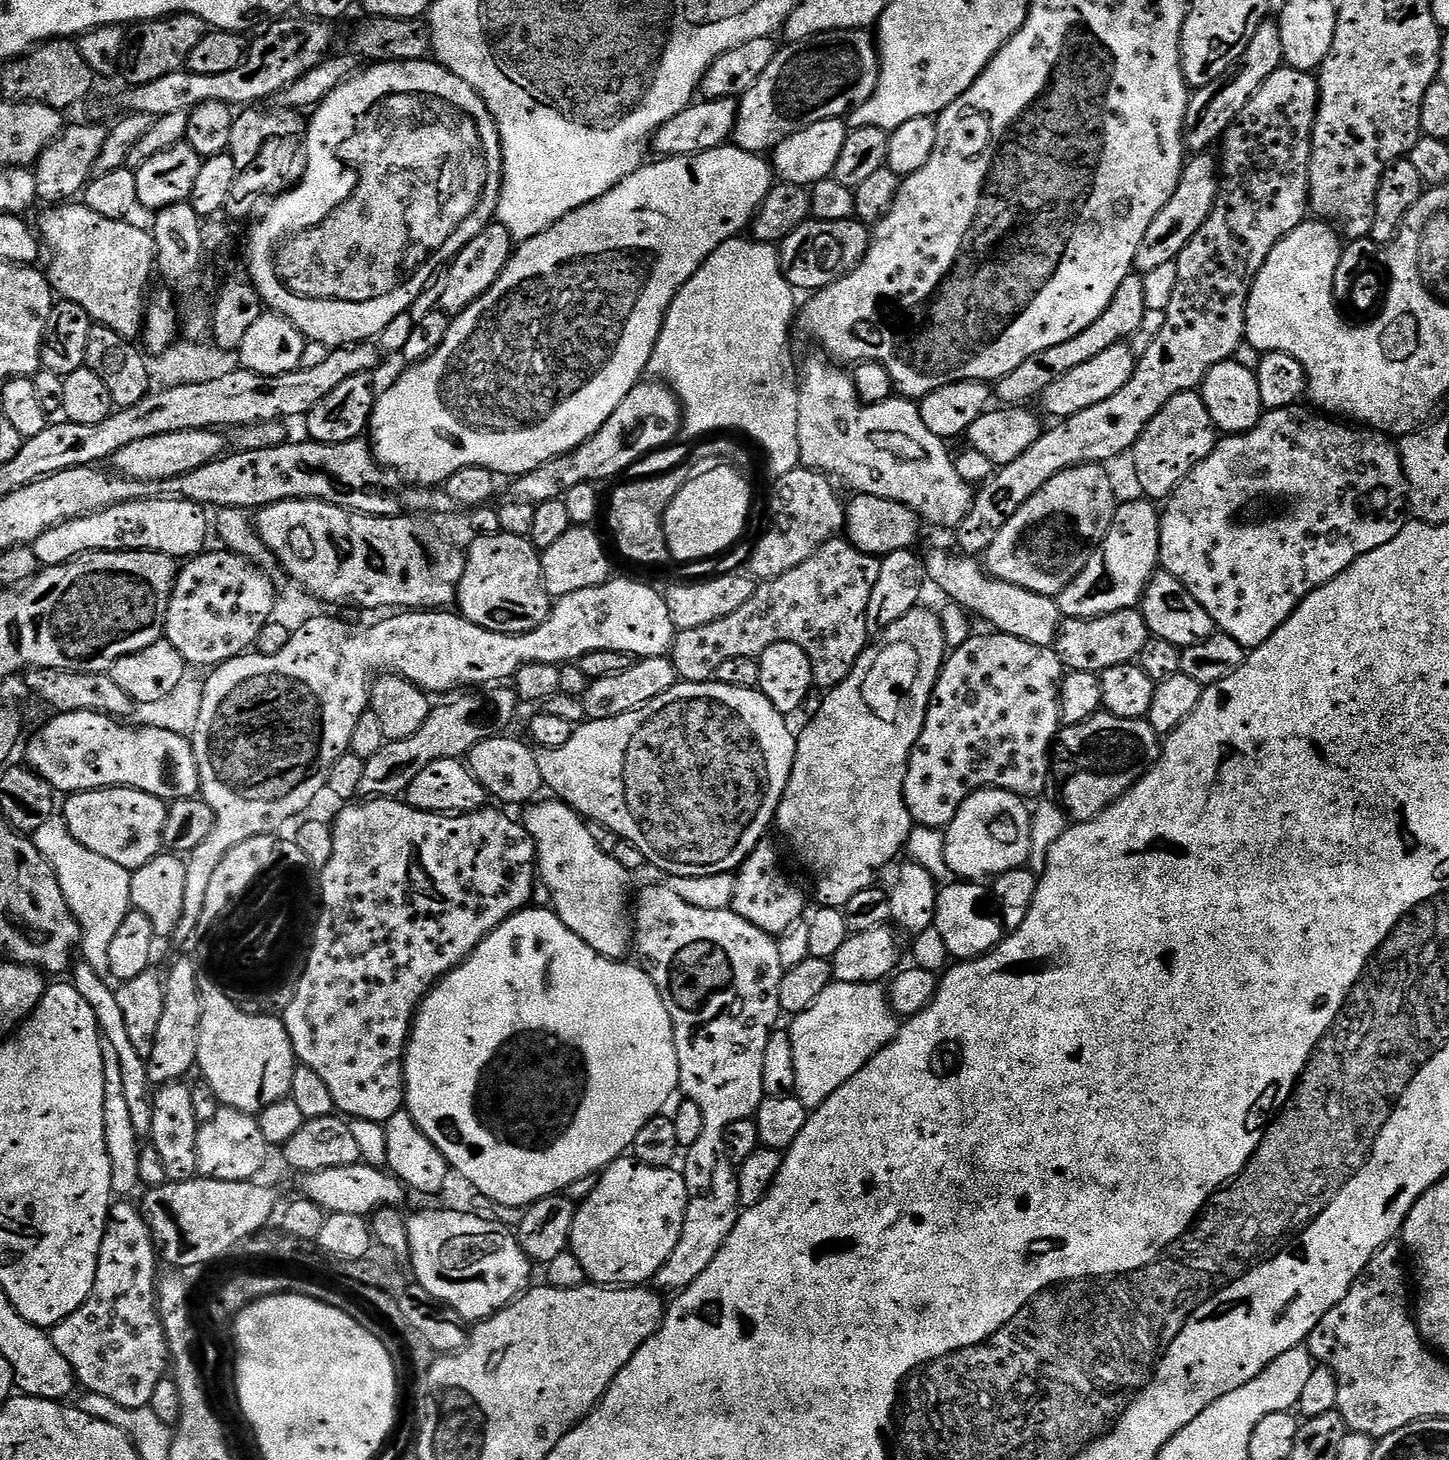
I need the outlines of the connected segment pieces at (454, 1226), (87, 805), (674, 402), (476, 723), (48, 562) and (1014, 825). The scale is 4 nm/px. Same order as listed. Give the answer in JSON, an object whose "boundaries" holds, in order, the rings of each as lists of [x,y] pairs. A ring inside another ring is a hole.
{"boundaries":[[[[432,1208],[429,1212],[416,1212],[407,1217],[410,1267],[416,1275],[413,1276],[415,1283],[423,1286],[429,1294],[434,1294],[434,1298],[442,1298],[446,1306],[458,1310],[465,1322],[479,1322],[489,1320],[494,1313],[501,1312],[517,1296],[523,1296],[528,1291],[533,1283],[534,1261],[526,1254],[526,1250],[522,1250],[511,1227],[487,1215],[465,1211]]],[[[103,788],[97,792],[74,792],[63,801],[62,817],[70,834],[88,850],[135,870],[146,866],[164,848],[168,804],[133,788]]],[[[641,382],[635,384],[622,398],[618,410],[606,418],[606,422],[582,446],[573,452],[555,456],[540,468],[530,470],[522,477],[513,479],[512,496],[521,500],[527,506],[535,506],[542,502],[559,500],[570,491],[573,486],[596,484],[600,480],[608,480],[619,472],[627,470],[631,464],[636,464],[647,452],[668,444],[682,428],[682,409],[680,400],[669,385],[663,382]]],[[[492,686],[487,690],[474,690],[470,696],[460,694],[457,700],[449,704],[436,704],[432,713],[422,722],[422,726],[414,734],[401,740],[387,741],[374,758],[364,761],[362,770],[362,786],[360,796],[364,798],[400,798],[407,793],[410,782],[430,766],[430,762],[438,762],[442,758],[458,760],[467,757],[478,742],[489,740],[507,733],[516,716],[518,697],[515,687]]],[[[175,498],[135,500],[134,502],[126,502],[125,504],[119,504],[118,506],[110,506],[109,508],[104,508],[100,512],[91,512],[88,516],[79,516],[78,518],[74,518],[73,520],[62,522],[58,526],[54,526],[50,530],[46,530],[30,546],[34,550],[34,554],[38,558],[38,562],[44,568],[53,568],[54,566],[58,566],[59,564],[64,564],[67,562],[67,560],[73,560],[73,558],[75,558],[76,556],[81,556],[83,552],[161,552],[162,554],[166,554],[167,556],[173,558],[181,558],[180,556],[184,556],[183,558],[191,558],[193,556],[198,556],[201,552],[205,551],[207,545],[204,543],[206,543],[208,540],[208,528],[210,532],[210,516],[208,520],[208,516],[204,512],[207,512],[205,505],[195,504],[194,502],[190,502],[189,500],[178,500]]],[[[983,788],[981,792],[975,792],[970,798],[962,802],[958,814],[948,823],[944,835],[946,846],[946,866],[950,866],[953,877],[961,881],[983,881],[983,876],[995,878],[1004,872],[1015,868],[1023,868],[1029,863],[1032,854],[1030,842],[1030,826],[1032,814],[1027,804],[1021,797],[1001,788]]]]}

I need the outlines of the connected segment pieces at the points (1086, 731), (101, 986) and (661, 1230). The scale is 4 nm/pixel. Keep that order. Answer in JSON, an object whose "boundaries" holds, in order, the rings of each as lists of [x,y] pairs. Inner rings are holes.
{"boundaries":[[[[1106,711],[1094,713],[1086,722],[1061,727],[1050,753],[1050,772],[1060,779],[1058,803],[1068,813],[1069,821],[1093,820],[1108,809],[1119,796],[1125,796],[1151,770],[1160,756],[1161,737],[1148,725],[1147,719],[1118,718]]],[[[85,962],[77,963],[71,969],[70,983],[78,990],[78,994],[82,994],[82,998],[86,998],[86,1002],[90,1002],[90,1010],[94,1010],[94,1014],[98,1018],[103,1039],[109,1040],[119,1055],[119,1061],[122,1066],[123,1089],[127,1107],[129,1107],[133,1118],[134,1130],[140,1138],[151,1137],[153,1097],[150,1093],[153,1091],[154,1085],[147,1076],[148,1062],[142,1058],[142,1054],[138,1054],[138,1049],[130,1043],[130,1034],[126,1030],[126,1021],[122,1018],[122,1010],[118,1007],[116,988],[107,979],[99,977],[97,971]]],[[[621,1158],[599,1173],[600,1181],[594,1192],[578,1204],[570,1250],[582,1262],[589,1281],[601,1286],[644,1286],[670,1258],[686,1218],[688,1191],[683,1171],[675,1167],[651,1168],[635,1158]]]]}

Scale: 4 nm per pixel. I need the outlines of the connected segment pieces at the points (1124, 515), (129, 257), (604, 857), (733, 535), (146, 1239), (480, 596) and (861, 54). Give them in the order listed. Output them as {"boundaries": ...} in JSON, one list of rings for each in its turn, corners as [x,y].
{"boundaries":[[[[1147,498],[1117,503],[1110,530],[1086,562],[1086,570],[1060,592],[1061,617],[1089,620],[1139,605],[1160,563],[1160,517],[1157,505]]],[[[65,202],[43,210],[38,235],[43,247],[56,255],[56,268],[46,272],[53,293],[60,300],[82,306],[96,324],[135,341],[144,331],[148,283],[158,268],[151,231],[131,224],[133,221],[128,218],[102,218],[83,202]]],[[[547,799],[533,803],[522,823],[536,847],[538,876],[552,895],[551,907],[599,956],[623,961],[634,944],[630,892],[628,896],[633,877],[594,842],[585,817],[558,799]]],[[[718,466],[698,474],[670,502],[664,515],[668,554],[675,560],[708,560],[724,552],[744,532],[752,508],[752,488],[736,466]]],[[[120,1198],[109,1208],[94,1290],[81,1308],[74,1310],[74,1314],[51,1328],[50,1335],[54,1346],[58,1346],[58,1354],[62,1354],[66,1362],[70,1362],[81,1389],[102,1394],[102,1398],[111,1398],[113,1402],[118,1402],[118,1406],[146,1408],[154,1398],[154,1386],[158,1386],[158,1382],[165,1379],[169,1371],[170,1357],[168,1339],[156,1305],[158,1249],[150,1226],[144,1220],[143,1211],[137,1205],[135,1208],[131,1202],[131,1199]]],[[[502,530],[496,536],[476,536],[473,541],[473,544],[466,548],[462,582],[456,591],[459,615],[486,630],[505,632],[511,636],[521,636],[546,622],[554,600],[544,585],[544,571],[540,565],[541,553],[532,545],[527,535],[515,536],[508,530]]],[[[855,28],[812,36],[797,44],[785,43],[777,51],[774,62],[762,70],[762,78],[758,78],[758,82],[754,82],[754,86],[739,97],[731,143],[747,152],[771,153],[786,138],[790,138],[790,134],[798,134],[806,130],[806,126],[814,126],[814,122],[847,117],[855,108],[866,103],[870,94],[874,94],[879,77],[880,53],[871,31]]]]}

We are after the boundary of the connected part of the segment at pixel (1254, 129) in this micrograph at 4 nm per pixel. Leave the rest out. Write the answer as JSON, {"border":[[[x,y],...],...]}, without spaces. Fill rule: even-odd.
{"border":[[[1282,66],[1278,70],[1274,70],[1274,74],[1270,74],[1270,78],[1266,78],[1266,82],[1262,82],[1258,94],[1254,94],[1254,98],[1250,98],[1250,102],[1246,102],[1246,110],[1242,110],[1240,117],[1226,129],[1222,137],[1224,160],[1222,156],[1218,164],[1219,191],[1216,193],[1216,204],[1212,208],[1212,213],[1208,216],[1208,221],[1200,227],[1198,234],[1194,234],[1194,238],[1190,238],[1188,245],[1181,250],[1179,256],[1174,261],[1178,270],[1178,282],[1174,286],[1174,298],[1170,298],[1170,306],[1166,315],[1163,317],[1163,320],[1165,319],[1164,325],[1157,330],[1156,337],[1148,344],[1148,349],[1144,353],[1142,351],[1139,353],[1136,361],[1136,369],[1130,378],[1130,382],[1126,382],[1126,386],[1122,386],[1122,390],[1118,390],[1118,394],[1113,394],[1111,398],[1106,398],[1106,402],[1098,402],[1098,406],[1090,406],[1090,410],[1082,410],[1078,414],[1061,419],[1059,422],[1053,423],[1056,424],[1053,428],[1045,427],[1041,431],[1038,442],[1034,442],[1034,446],[1030,446],[1030,450],[1026,450],[1026,454],[1022,454],[1022,458],[1016,458],[1014,462],[1003,465],[993,475],[991,480],[986,480],[983,484],[979,485],[978,491],[973,495],[970,510],[966,513],[964,520],[954,532],[957,542],[960,543],[959,551],[961,553],[987,553],[988,547],[992,545],[994,538],[998,534],[998,530],[1002,530],[1002,526],[1006,526],[1009,518],[1023,504],[1030,502],[1030,498],[1034,498],[1034,494],[1038,494],[1038,490],[1042,490],[1042,486],[1046,486],[1046,482],[1050,482],[1050,478],[1054,478],[1054,474],[1058,474],[1062,470],[1073,468],[1079,464],[1104,464],[1106,460],[1113,458],[1115,455],[1122,454],[1124,451],[1132,451],[1132,447],[1138,442],[1142,430],[1146,430],[1148,423],[1160,413],[1162,406],[1166,406],[1166,402],[1170,402],[1170,398],[1174,398],[1183,392],[1191,392],[1199,389],[1208,371],[1214,366],[1218,366],[1218,362],[1230,360],[1235,357],[1238,346],[1245,343],[1246,340],[1244,323],[1246,322],[1246,306],[1248,305],[1248,295],[1252,289],[1252,283],[1255,282],[1257,274],[1262,270],[1262,266],[1266,262],[1266,258],[1270,254],[1272,247],[1286,234],[1290,234],[1290,230],[1294,230],[1299,224],[1304,223],[1310,212],[1308,207],[1308,167],[1310,166],[1310,154],[1312,153],[1312,131],[1314,130],[1314,122],[1316,121],[1316,107],[1319,104],[1320,86],[1317,77],[1311,72],[1294,70],[1287,66]]]}

